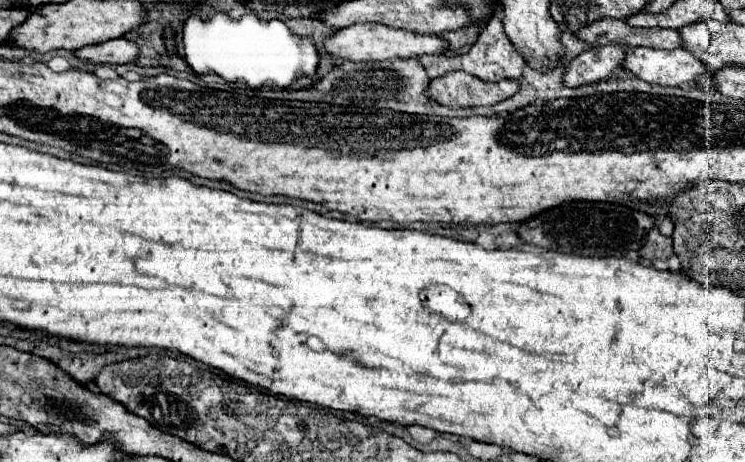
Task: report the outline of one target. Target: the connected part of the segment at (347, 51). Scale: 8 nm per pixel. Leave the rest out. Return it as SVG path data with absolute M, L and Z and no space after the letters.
M365 23L365 25L351 25L345 27L331 37L323 41L325 51L333 59L349 59L349 61L383 61L383 59L397 59L397 57L415 57L415 55L437 55L445 51L445 41L441 41L437 35L421 35L421 33L405 33L399 29L389 29L383 25L375 23Z

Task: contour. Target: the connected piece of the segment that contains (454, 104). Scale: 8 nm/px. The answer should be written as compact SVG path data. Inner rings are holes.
M453 71L443 77L431 79L425 95L449 109L467 109L481 105L495 105L519 91L517 81L499 81L487 83L463 71Z

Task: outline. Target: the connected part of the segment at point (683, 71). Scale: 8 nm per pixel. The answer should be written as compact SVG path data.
M635 47L627 51L621 65L647 83L667 87L695 87L697 77L701 73L707 73L705 65L691 57L691 53L685 53L685 49L661 51L649 47Z

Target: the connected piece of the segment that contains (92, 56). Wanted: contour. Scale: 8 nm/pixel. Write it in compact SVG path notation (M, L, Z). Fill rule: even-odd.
M119 37L117 41L105 41L101 45L89 45L85 49L77 49L73 51L75 57L79 57L81 61L93 63L93 65L103 65L103 63L133 63L133 59L137 59L139 47L123 37Z

